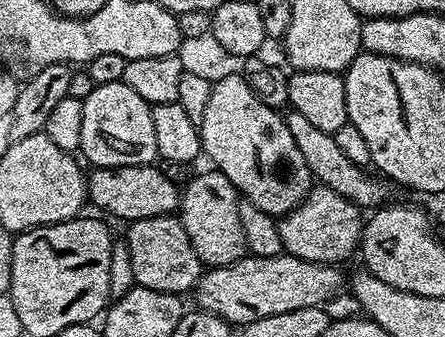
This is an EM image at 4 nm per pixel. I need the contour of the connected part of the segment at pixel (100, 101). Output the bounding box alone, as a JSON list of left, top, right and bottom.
[79,80,158,169]

